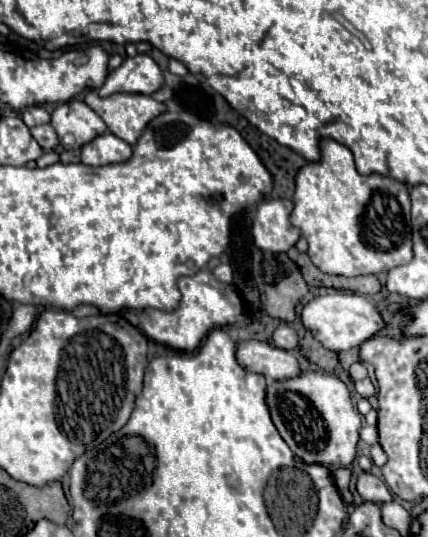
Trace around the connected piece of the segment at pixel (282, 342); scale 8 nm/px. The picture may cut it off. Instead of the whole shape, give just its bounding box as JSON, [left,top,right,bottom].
[273,323,297,349]

